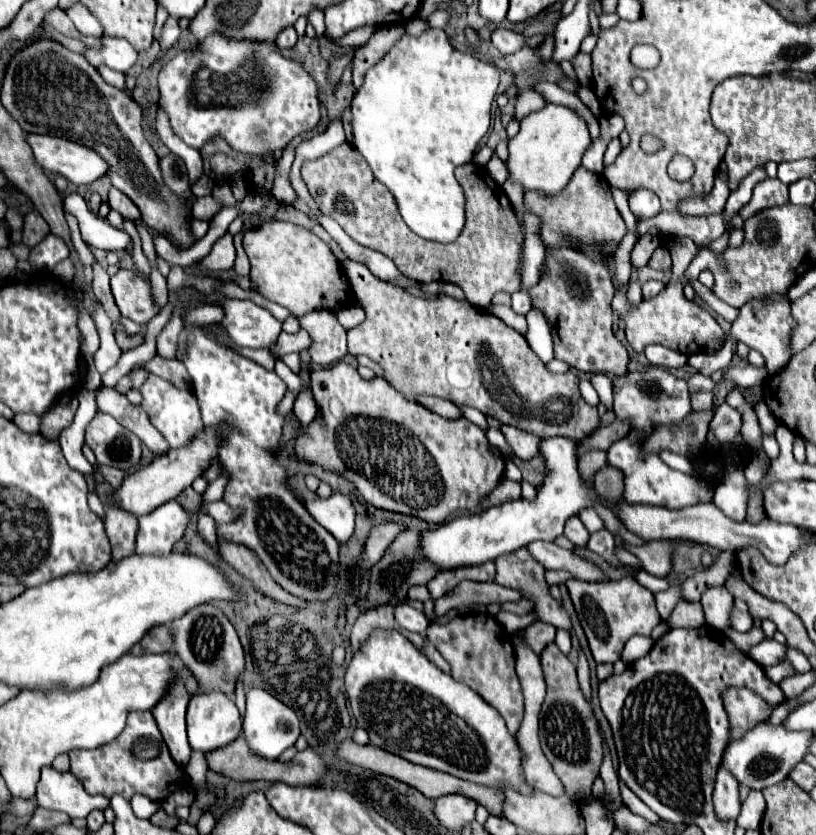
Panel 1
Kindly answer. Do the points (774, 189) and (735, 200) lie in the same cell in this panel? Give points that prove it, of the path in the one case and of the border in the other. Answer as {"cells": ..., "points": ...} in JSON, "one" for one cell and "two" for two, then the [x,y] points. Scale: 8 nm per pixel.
{"cells":"two","points":[[739,211],[739,209],[746,207],[750,203],[754,188],[767,177]]}

